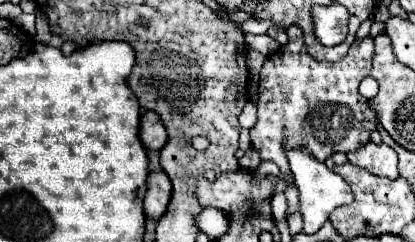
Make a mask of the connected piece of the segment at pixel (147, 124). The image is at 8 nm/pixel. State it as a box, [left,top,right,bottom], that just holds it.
[139,112,167,150]

